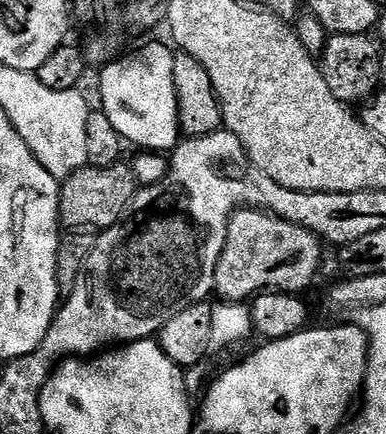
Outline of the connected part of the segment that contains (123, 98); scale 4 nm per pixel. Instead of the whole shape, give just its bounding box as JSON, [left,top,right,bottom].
[99,45,181,151]

